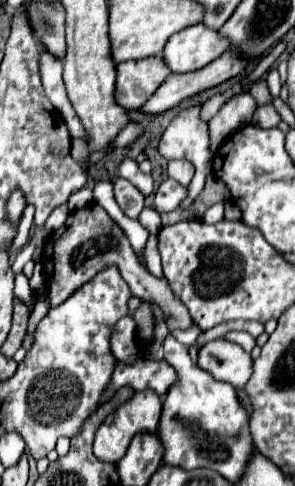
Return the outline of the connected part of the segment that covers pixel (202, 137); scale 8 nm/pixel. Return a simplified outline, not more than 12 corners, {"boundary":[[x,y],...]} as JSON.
{"boundary":[[193,105],[171,121],[159,145],[167,160],[187,159],[195,177],[187,209],[211,173],[209,123]]}

